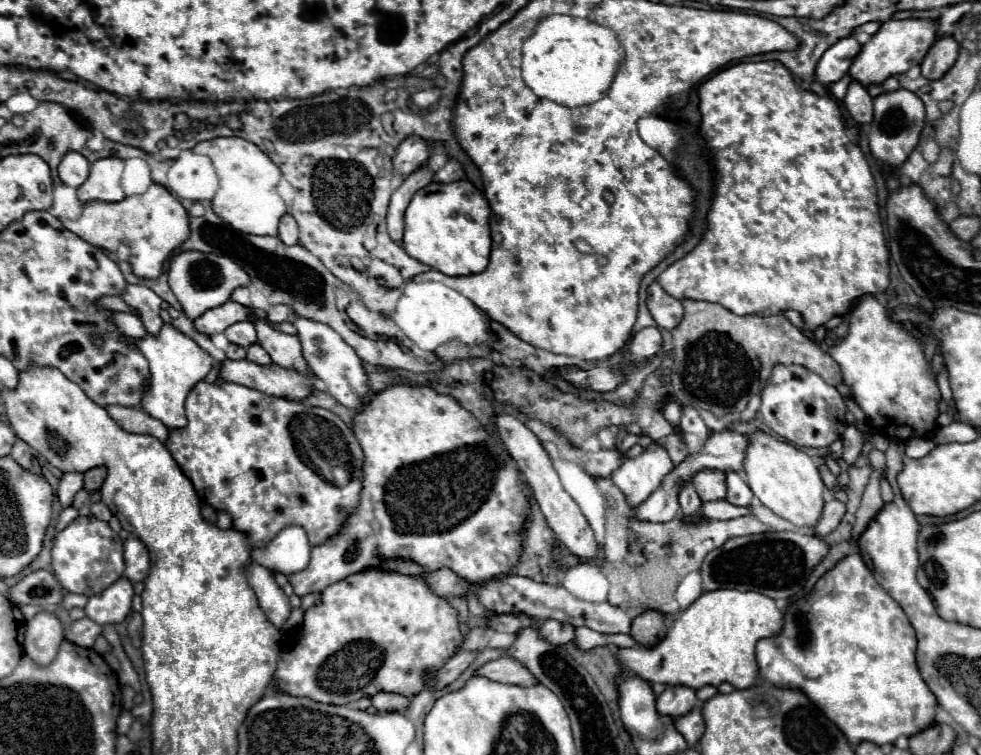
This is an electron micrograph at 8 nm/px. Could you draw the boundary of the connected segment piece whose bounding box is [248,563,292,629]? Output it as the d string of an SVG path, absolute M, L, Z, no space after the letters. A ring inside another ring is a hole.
M252 563L248 567L248 583L254 589L258 601L260 601L260 609L264 611L264 615L268 617L268 621L276 627L282 629L290 617L290 601L286 597L286 593L282 591L282 587L276 585L274 581L274 573L268 571L262 565Z

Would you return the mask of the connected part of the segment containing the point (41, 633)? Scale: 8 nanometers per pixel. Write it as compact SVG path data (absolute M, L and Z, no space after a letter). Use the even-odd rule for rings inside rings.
M40 611L30 621L26 621L24 653L30 655L36 663L50 663L56 657L56 651L60 649L62 641L64 625L54 613Z

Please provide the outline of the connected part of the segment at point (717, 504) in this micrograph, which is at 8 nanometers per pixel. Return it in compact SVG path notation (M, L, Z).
M726 499L720 501L710 501L704 505L704 517L708 519L734 519L734 517L742 517L742 515L750 515L752 507L736 507L732 503L728 503Z

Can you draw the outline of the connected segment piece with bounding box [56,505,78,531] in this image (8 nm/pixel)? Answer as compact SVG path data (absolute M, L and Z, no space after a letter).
M70 505L70 507L66 507L62 513L60 513L60 517L58 517L58 525L56 525L56 531L60 531L60 529L64 529L68 523L72 523L72 519L76 519L78 517L78 511L76 511L76 507L74 505Z

